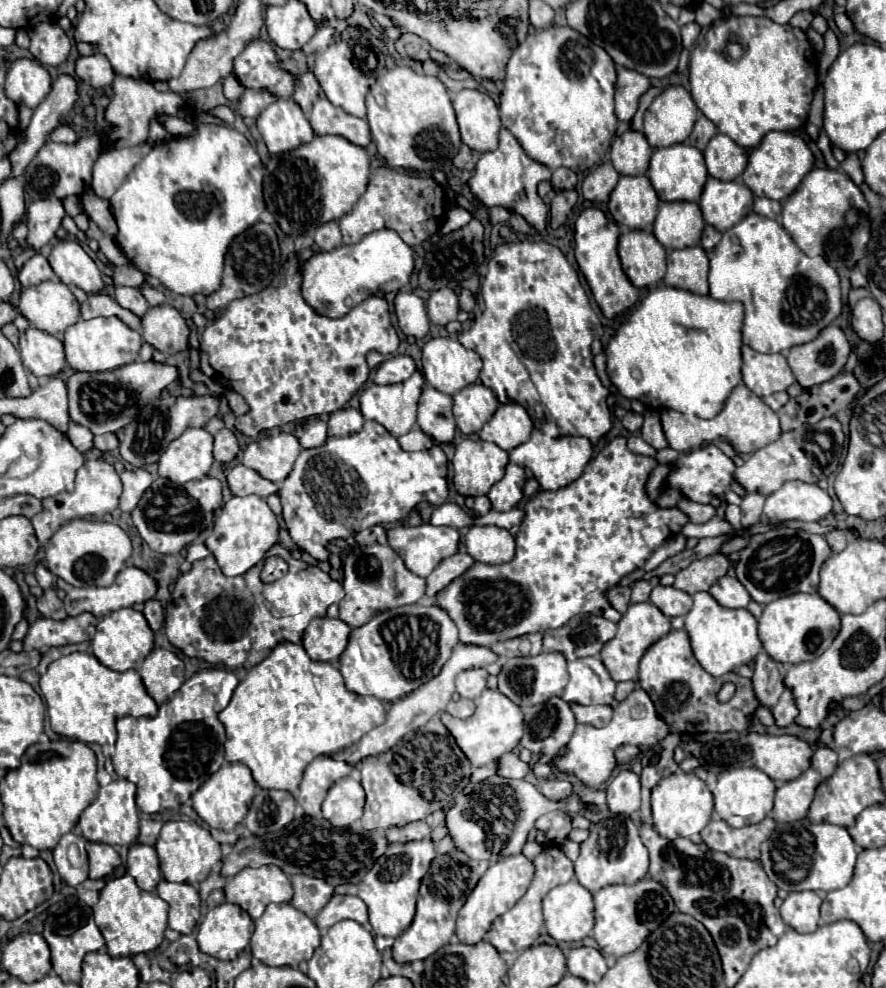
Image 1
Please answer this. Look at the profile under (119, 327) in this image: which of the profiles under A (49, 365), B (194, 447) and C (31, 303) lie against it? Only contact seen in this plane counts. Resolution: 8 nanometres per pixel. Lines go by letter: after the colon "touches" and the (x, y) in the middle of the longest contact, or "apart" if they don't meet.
A: touches (64, 354)
B: apart
C: touches (72, 324)

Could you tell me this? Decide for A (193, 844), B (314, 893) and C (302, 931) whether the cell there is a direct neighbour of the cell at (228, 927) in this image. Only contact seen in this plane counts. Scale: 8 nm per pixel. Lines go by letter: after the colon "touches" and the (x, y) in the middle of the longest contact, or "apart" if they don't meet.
A: apart
B: apart
C: touches (252, 932)

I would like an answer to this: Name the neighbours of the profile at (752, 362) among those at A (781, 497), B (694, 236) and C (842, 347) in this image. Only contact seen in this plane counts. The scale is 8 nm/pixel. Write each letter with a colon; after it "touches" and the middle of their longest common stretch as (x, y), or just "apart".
A: apart
B: apart
C: touches (789, 366)

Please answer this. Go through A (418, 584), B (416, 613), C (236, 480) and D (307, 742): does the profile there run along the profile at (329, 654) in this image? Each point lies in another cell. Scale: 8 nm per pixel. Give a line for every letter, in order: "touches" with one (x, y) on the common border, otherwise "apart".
A: touches (344, 622)
B: touches (345, 647)
C: apart
D: touches (315, 659)

